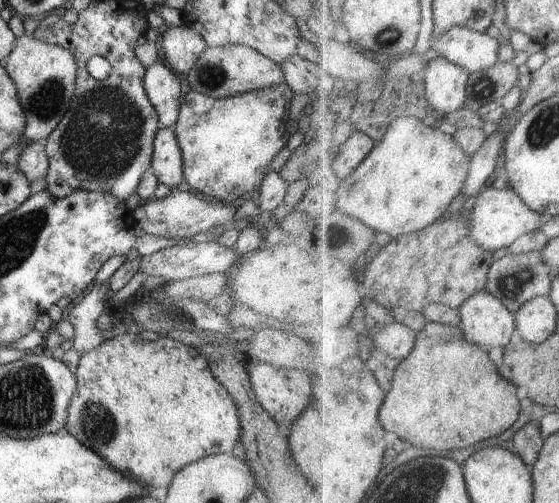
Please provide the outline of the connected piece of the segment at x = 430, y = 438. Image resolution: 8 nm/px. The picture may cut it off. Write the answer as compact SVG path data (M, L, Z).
M430 322L420 332L416 350L401 361L395 370L399 380L395 392L389 396L381 412L381 420L387 430L397 432L403 440L431 450L463 450L493 436L505 435L513 429L522 415L518 384L499 372L489 350L466 339L464 328Z

